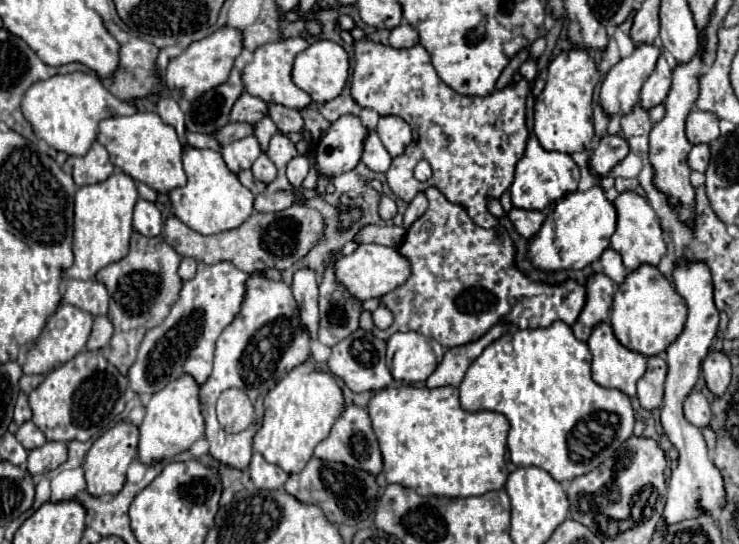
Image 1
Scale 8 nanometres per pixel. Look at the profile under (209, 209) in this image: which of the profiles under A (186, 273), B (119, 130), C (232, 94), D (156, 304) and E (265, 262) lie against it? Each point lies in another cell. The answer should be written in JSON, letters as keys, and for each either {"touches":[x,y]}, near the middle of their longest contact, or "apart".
{"A":"apart","B":{"touches":[181,149]},"C":{"touches":[183,120]},"D":"apart","E":{"touches":[208,234]}}

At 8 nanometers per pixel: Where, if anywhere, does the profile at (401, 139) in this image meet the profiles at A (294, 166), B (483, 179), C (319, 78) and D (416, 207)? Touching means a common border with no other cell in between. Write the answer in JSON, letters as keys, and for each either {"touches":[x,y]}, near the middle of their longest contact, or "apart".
{"A":"apart","B":{"touches":[406,124]},"C":"apart","D":"apart"}

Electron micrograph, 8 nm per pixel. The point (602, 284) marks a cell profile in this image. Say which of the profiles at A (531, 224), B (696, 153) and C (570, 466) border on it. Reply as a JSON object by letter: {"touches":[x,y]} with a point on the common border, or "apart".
{"A":"apart","B":"apart","C":{"touches":[576,336]}}

